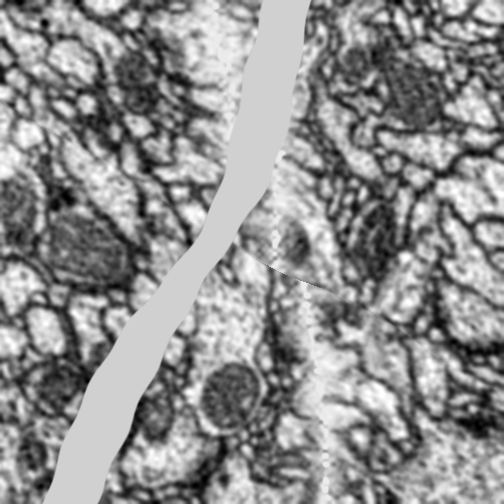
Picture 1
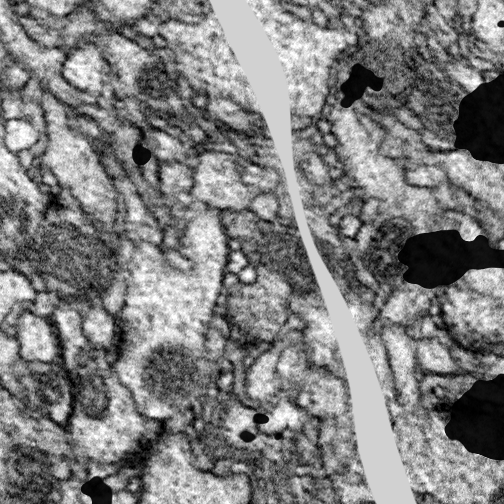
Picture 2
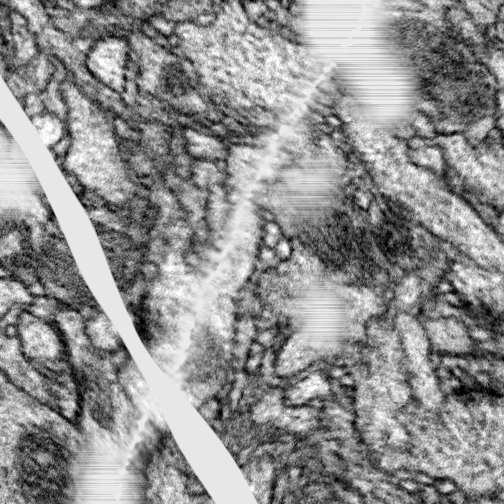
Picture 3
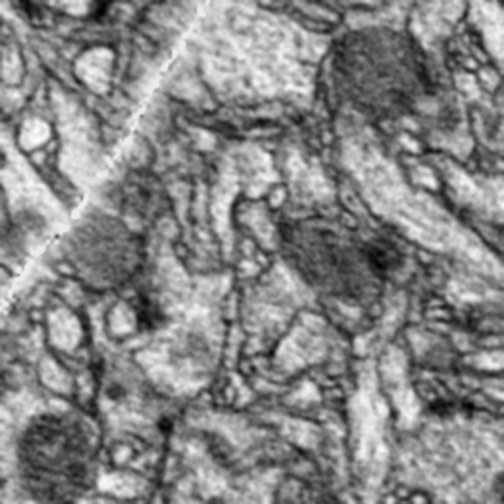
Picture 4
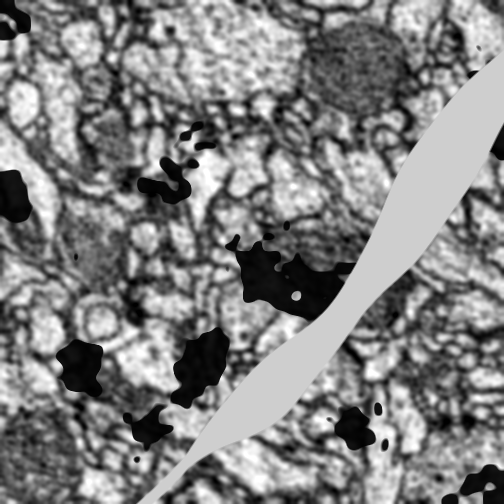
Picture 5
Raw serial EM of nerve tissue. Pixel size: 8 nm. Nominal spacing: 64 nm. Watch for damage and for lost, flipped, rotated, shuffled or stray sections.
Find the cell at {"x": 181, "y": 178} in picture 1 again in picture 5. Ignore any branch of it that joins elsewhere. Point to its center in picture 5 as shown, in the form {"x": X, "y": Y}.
{"x": 250, "y": 173}

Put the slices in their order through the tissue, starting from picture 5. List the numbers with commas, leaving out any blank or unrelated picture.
5, 4, 3, 2, 1

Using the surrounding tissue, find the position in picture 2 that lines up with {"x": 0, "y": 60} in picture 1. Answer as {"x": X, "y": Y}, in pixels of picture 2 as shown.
{"x": 15, "y": 76}

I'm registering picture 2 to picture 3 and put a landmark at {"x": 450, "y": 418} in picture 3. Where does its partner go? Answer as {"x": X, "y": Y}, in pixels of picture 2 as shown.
{"x": 431, "y": 434}

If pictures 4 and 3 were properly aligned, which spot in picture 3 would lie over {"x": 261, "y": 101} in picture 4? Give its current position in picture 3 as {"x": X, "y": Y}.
{"x": 261, "y": 110}

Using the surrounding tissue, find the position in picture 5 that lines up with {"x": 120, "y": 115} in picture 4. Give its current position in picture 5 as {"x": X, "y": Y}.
{"x": 105, "y": 88}

